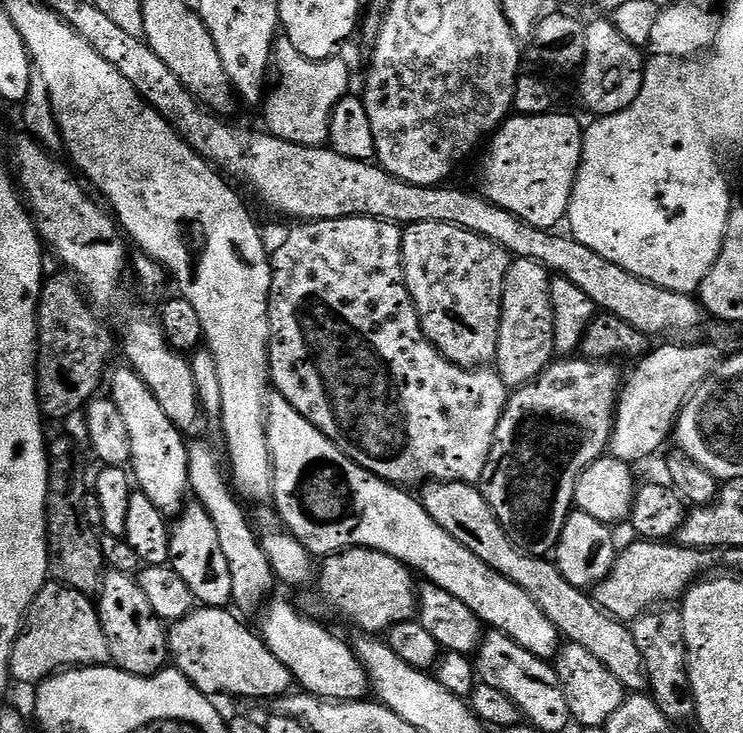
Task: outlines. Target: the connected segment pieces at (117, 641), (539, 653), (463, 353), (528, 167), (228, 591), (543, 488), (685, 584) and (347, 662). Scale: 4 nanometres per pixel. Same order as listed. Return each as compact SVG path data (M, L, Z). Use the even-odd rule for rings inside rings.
M112 572L98 593L98 611L115 667L135 676L153 676L164 671L170 660L166 624L150 610L150 601L133 577Z
M278 394L268 397L264 425L272 459L271 499L276 500L276 508L284 519L283 527L294 538L298 538L298 542L302 542L304 549L312 553L313 557L327 558L335 552L345 552L347 548L369 548L382 554L390 554L412 569L413 573L421 577L424 575L423 579L427 583L446 590L446 594L454 594L454 598L459 598L463 604L470 606L481 625L506 634L514 642L518 642L518 646L530 650L530 654L551 661L559 653L562 647L560 631L554 626L554 622L550 622L550 618L546 618L546 614L542 614L542 610L538 610L534 598L530 598L530 594L526 594L522 586L514 586L510 578L486 566L482 558L470 554L470 550L466 550L462 542L454 542L454 538L450 538L450 534L446 534L446 530L442 530L442 526L438 526L438 522L430 518L419 499L413 493L412 496L408 493L411 491L390 484L358 466L349 456L342 454L342 450L338 450L338 446L334 446L330 438L326 438L310 421L302 418L302 414L298 414L298 410L294 410L294 406L286 402L286 398Z
M438 222L407 225L402 235L404 281L426 338L460 368L491 365L498 350L502 286L510 263L506 249L470 230Z
M517 114L509 115L508 119L500 125L497 132L493 132L490 137L490 143L487 145L488 157L484 160L484 169L480 172L480 188L485 200L489 200L494 206L498 206L502 210L506 210L510 214L514 214L518 218L522 218L530 226L535 228L543 228L545 230L555 229L555 224L563 225L568 215L568 203L572 197L572 183L576 181L576 175L580 169L580 159L582 158L582 150L584 149L584 138L582 135L582 124L579 124L572 116L554 116L555 114L547 114L543 116L522 116Z
M185 503L178 519L171 525L170 558L168 564L176 571L178 578L190 586L190 594L203 607L228 608L232 604L234 581L230 579L230 566L222 551L214 522L201 504Z
M560 358L549 364L548 369L536 380L531 380L526 386L515 389L509 395L508 404L504 407L502 418L498 422L498 430L494 430L494 446L490 450L490 458L486 462L486 470L479 482L479 490L486 498L490 510L498 518L498 522L506 530L508 537L517 548L521 548L527 556L543 556L555 553L556 543L560 541L560 535L568 516L573 512L576 499L574 498L574 486L578 486L578 478L582 478L582 470L586 470L595 460L608 452L608 443L612 437L612 424L616 421L616 401L620 398L622 387L622 372L615 363L606 360L586 360L583 358Z
M637 539L635 543L617 555L612 572L594 589L596 603L611 616L625 622L637 620L643 612L657 606L679 601L693 584L711 573L716 564L717 553L712 550L684 548L679 542Z
M274 604L267 609L269 612L264 620L262 639L274 654L274 658L278 658L278 662L282 662L286 670L290 670L293 681L303 691L311 692L322 700L339 702L365 699L369 695L370 685L353 645L349 641L347 644L346 641L339 640L322 625L300 616L299 610L294 605Z

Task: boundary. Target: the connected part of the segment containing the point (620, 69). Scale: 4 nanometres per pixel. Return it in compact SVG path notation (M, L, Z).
M596 20L586 26L586 58L579 73L583 106L595 117L612 116L631 106L643 86L645 57L629 42L613 21Z

